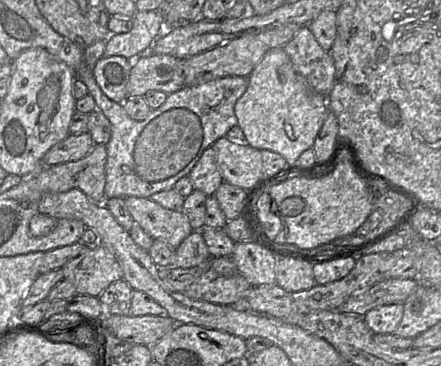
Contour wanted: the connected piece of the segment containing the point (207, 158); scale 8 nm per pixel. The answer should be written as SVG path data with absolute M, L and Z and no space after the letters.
M212 146L204 150L188 176L194 189L203 192L206 196L215 194L223 178L216 164L216 153Z

